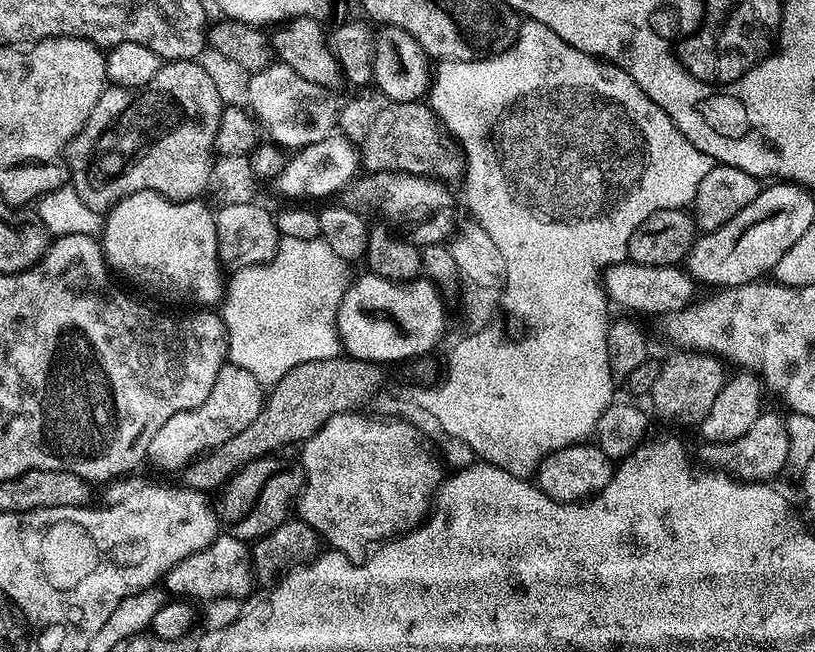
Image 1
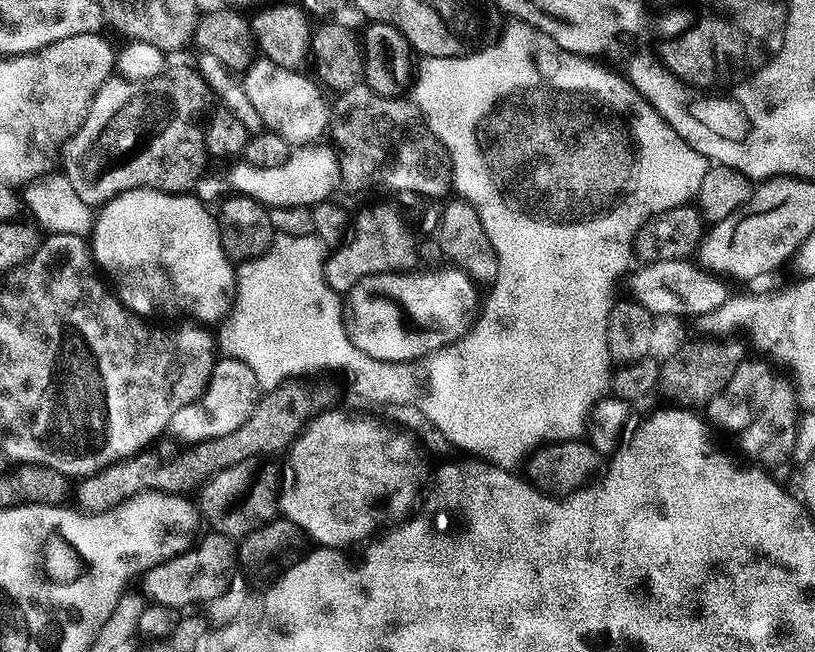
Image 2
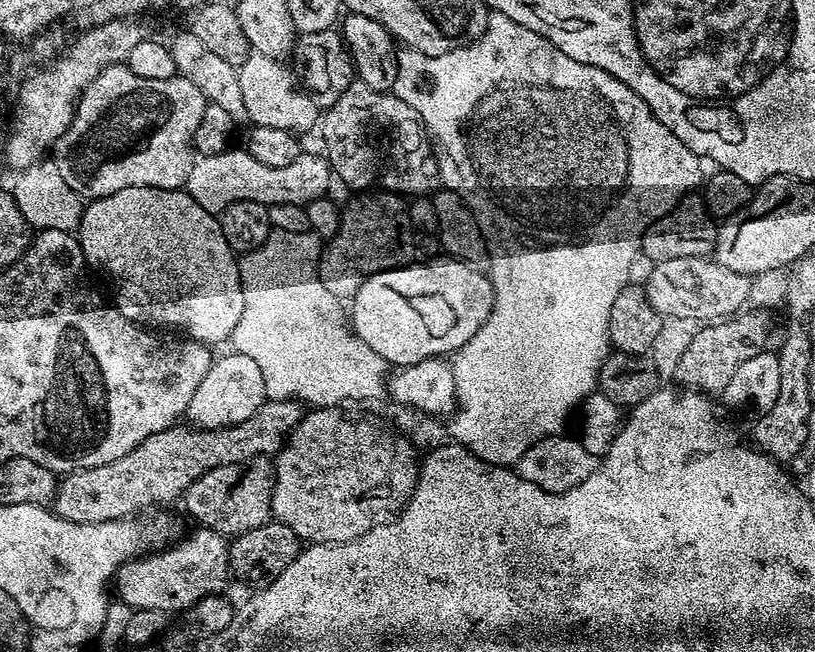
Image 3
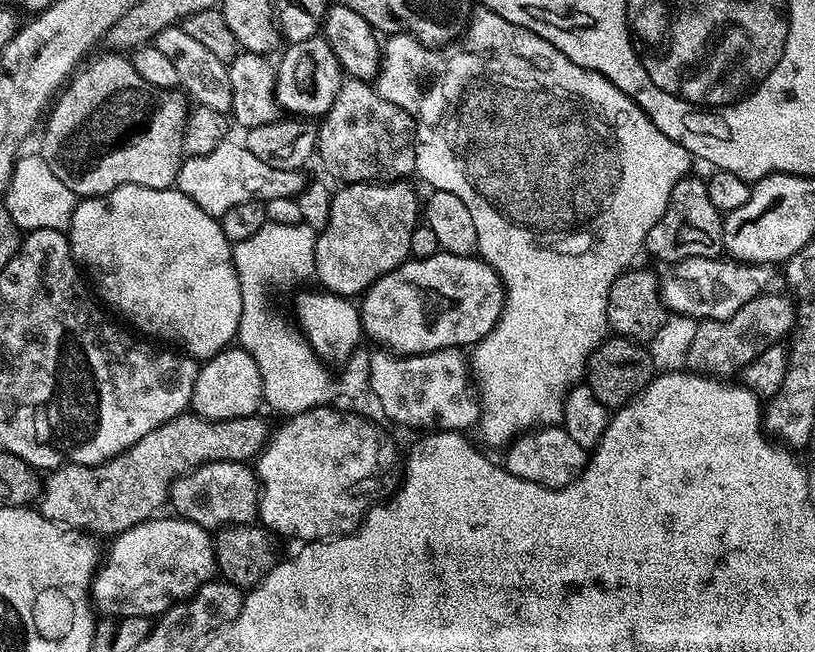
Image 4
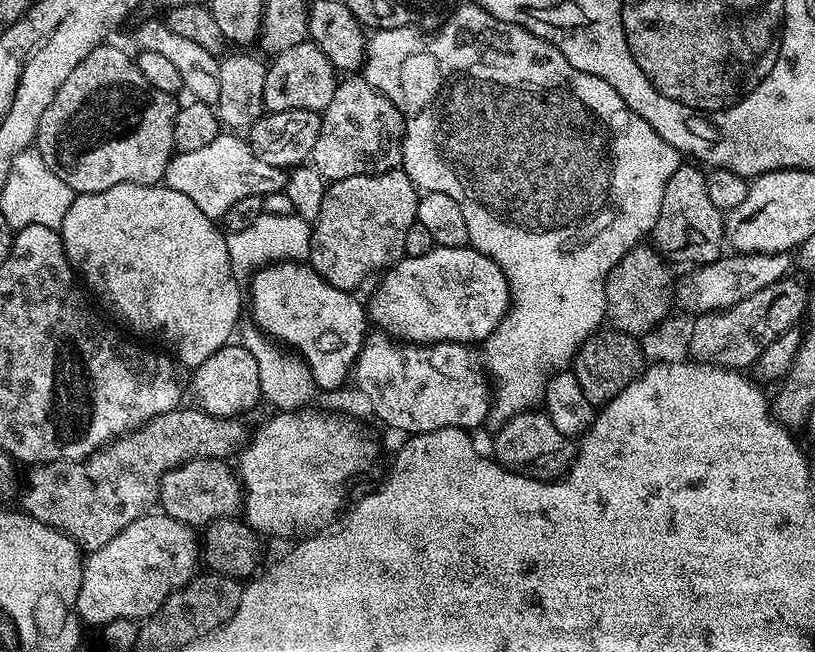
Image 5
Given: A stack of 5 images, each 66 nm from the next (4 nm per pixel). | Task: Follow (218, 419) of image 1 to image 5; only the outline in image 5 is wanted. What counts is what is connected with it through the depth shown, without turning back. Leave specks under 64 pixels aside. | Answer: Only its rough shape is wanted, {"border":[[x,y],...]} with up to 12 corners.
{"border":[[225,344],[191,376],[195,403],[240,418],[261,403],[258,362]]}

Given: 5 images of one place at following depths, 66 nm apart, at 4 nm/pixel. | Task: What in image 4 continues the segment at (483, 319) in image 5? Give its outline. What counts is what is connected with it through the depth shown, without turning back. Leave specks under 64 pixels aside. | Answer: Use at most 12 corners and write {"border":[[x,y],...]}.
{"border":[[409,258],[359,301],[400,356],[475,346],[504,284],[486,261]]}

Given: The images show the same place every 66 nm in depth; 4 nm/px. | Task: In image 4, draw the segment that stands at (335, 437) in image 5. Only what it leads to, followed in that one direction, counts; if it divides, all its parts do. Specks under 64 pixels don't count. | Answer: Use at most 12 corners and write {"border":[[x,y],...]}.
{"border":[[287,417],[255,461],[258,520],[311,542],[359,528],[384,432]]}

